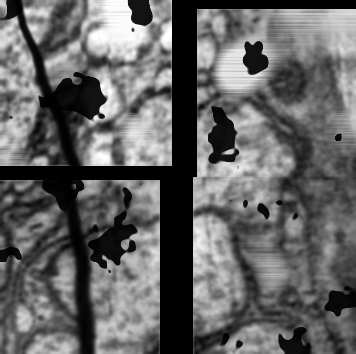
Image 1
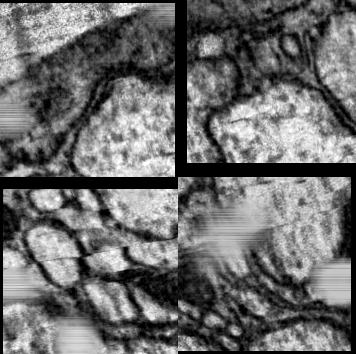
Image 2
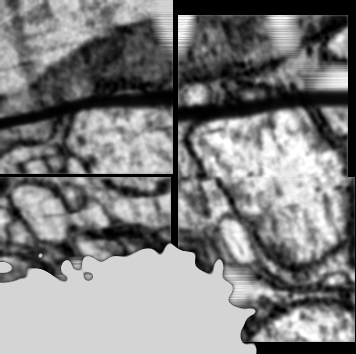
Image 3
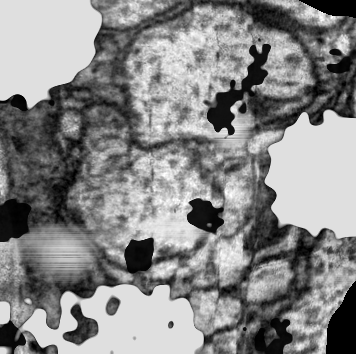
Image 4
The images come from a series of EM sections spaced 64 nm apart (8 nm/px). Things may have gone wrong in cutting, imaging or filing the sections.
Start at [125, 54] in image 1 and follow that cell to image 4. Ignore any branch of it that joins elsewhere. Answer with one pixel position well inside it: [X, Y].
[202, 314]

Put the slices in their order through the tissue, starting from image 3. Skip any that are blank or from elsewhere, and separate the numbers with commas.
3, 2, 4, 1

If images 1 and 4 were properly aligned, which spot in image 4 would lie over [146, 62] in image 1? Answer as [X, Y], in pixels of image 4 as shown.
[182, 285]

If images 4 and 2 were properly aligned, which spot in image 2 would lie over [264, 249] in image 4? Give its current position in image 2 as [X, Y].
[133, 290]

